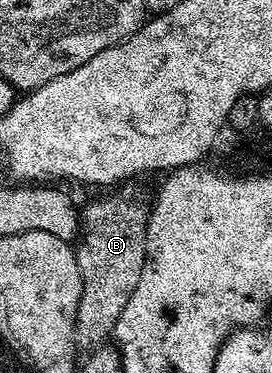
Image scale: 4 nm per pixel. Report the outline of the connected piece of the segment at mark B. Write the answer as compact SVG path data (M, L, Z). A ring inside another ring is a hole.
M133 185L110 190L105 193L110 195L91 200L79 211L81 230L75 250L84 291L76 315L76 335L78 348L83 351L97 350L108 342L142 276L151 207L145 204L145 195L139 188L129 186Z

